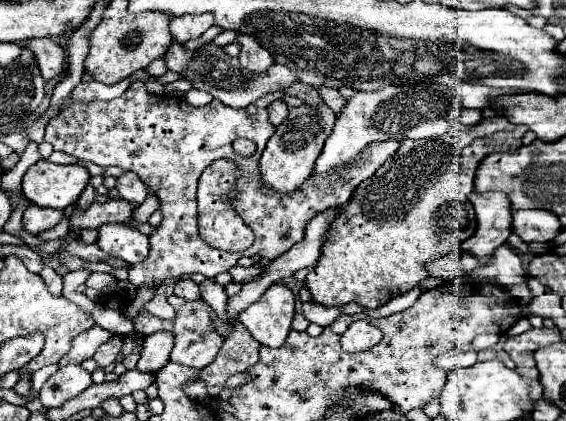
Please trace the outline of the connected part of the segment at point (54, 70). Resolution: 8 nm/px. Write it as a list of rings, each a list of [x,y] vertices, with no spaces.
[[[40,37],[40,39],[22,41],[22,47],[32,51],[34,59],[42,71],[42,77],[46,81],[52,81],[52,83],[60,81],[64,63],[66,63],[66,53],[58,43],[54,43],[50,37]]]

